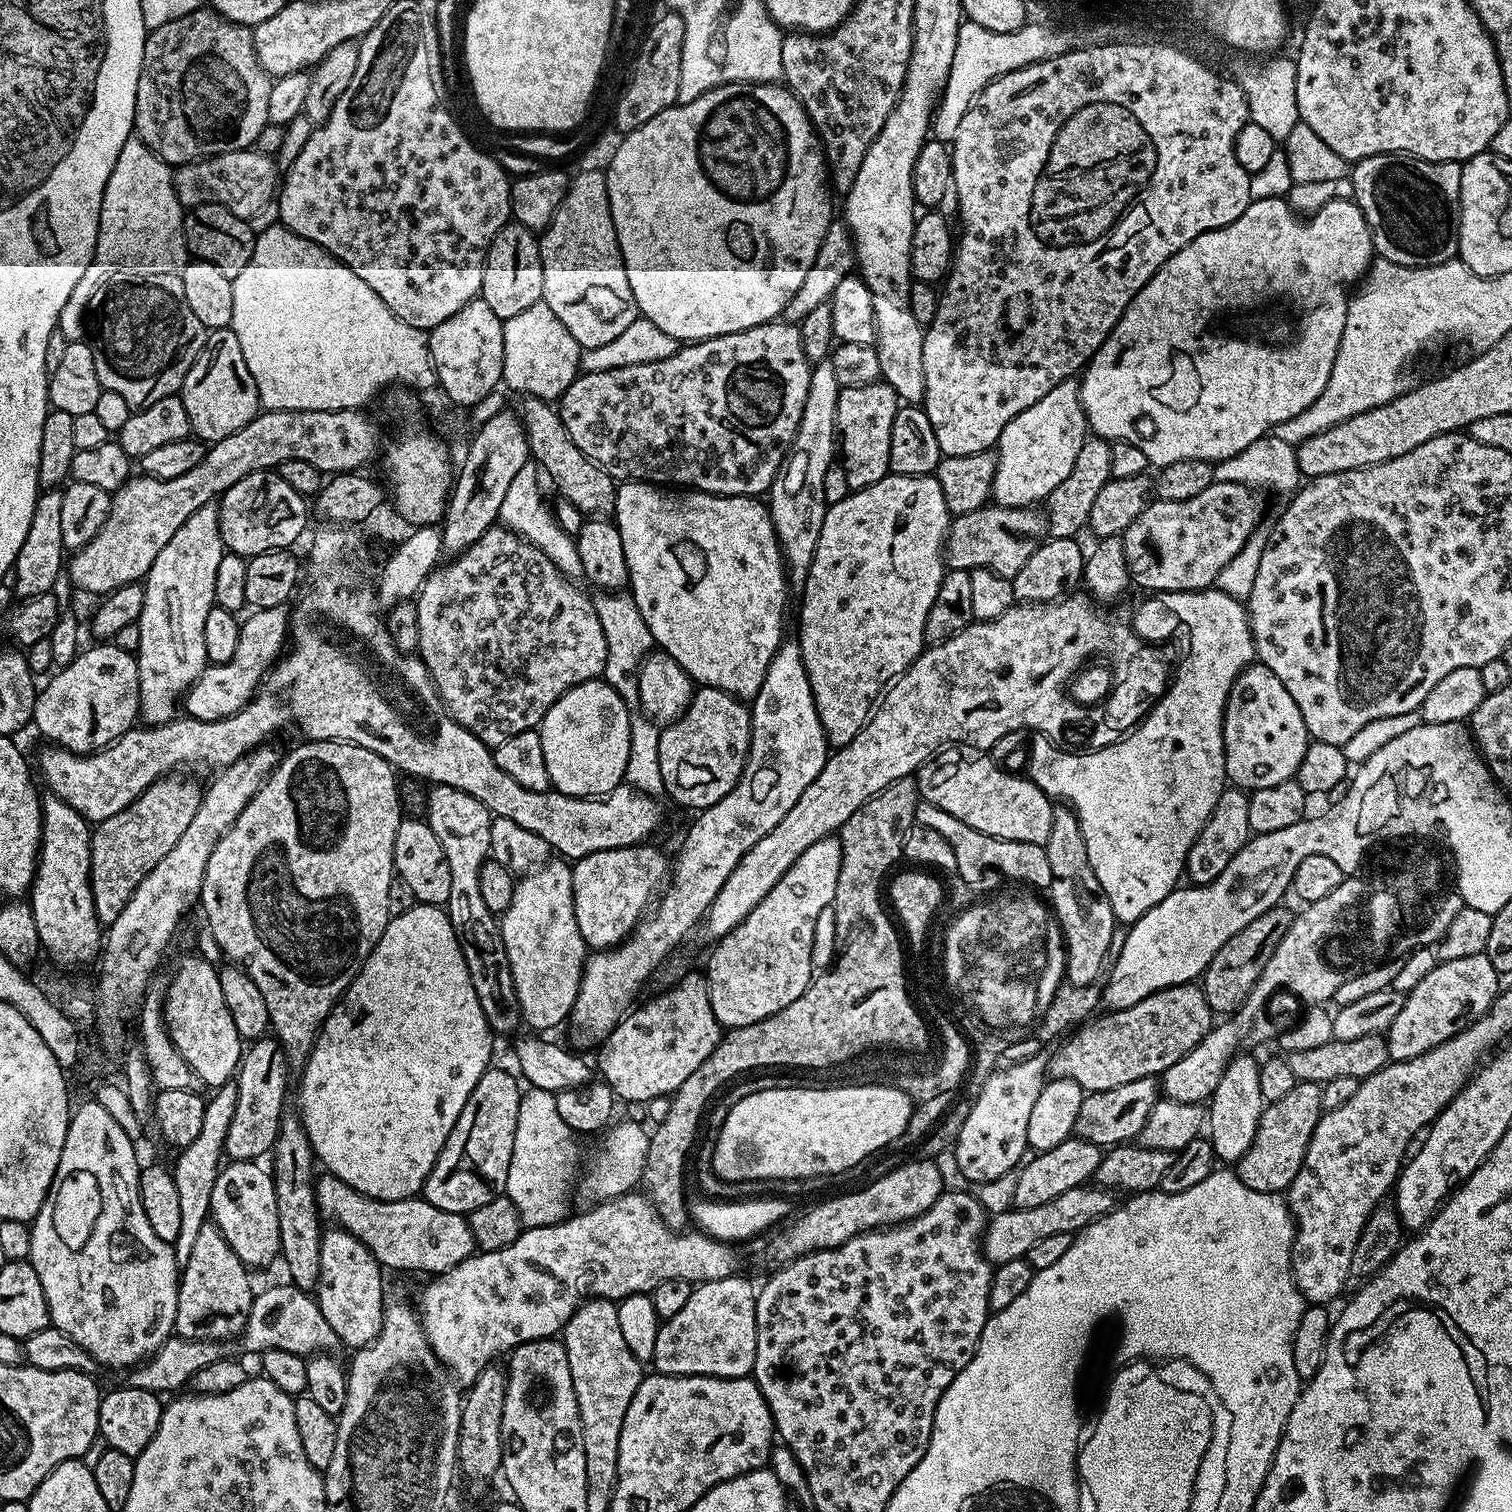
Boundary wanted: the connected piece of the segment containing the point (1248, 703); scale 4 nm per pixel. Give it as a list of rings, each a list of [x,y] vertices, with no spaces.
[[[1253,662],[1238,673],[1224,707],[1224,774],[1235,787],[1255,790],[1293,779],[1309,743],[1290,690],[1265,664]]]

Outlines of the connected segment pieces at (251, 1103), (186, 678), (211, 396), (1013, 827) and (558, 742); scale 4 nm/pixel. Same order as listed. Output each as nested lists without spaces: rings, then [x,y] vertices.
[[[265,1034],[247,1045],[236,1069],[238,1081],[238,1106],[234,1106],[234,1118],[226,1134],[224,1154],[229,1161],[254,1160],[267,1157],[276,1147],[280,1118],[285,1115],[284,1099],[288,1096],[288,1071],[290,1065],[280,1041]]]
[[[215,503],[202,506],[178,526],[178,534],[162,546],[162,554],[154,558],[154,566],[150,566],[148,575],[144,577],[144,601],[142,614],[139,618],[142,642],[140,649],[134,653],[138,674],[140,675],[140,716],[145,725],[165,724],[177,719],[176,703],[181,703],[182,697],[192,684],[204,673],[208,664],[206,641],[204,639],[204,624],[206,614],[216,603],[214,598],[214,578],[218,575],[218,565],[226,554],[222,534],[220,533],[220,510]]]
[[[231,327],[209,331],[207,344],[186,374],[182,395],[193,433],[204,442],[215,442],[242,430],[261,411],[254,374],[242,358],[242,346],[238,346]]]
[[[991,758],[934,765],[923,764],[914,776],[923,803],[938,806],[938,810],[946,810],[966,826],[994,838],[1042,845],[1050,838],[1054,804],[1031,778],[1003,772],[1004,768]]]
[[[603,679],[576,684],[550,710],[546,710],[539,726],[542,738],[542,758],[546,758],[548,783],[553,789],[567,796],[605,796],[624,780],[626,762],[630,758],[630,709],[623,698]]]

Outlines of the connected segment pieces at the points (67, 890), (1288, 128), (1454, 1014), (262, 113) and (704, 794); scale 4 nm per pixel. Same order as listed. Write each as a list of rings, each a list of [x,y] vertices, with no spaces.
[[[45,795],[40,806],[40,854],[36,858],[36,876],[32,880],[30,903],[34,923],[38,926],[40,947],[60,964],[88,964],[92,959],[93,963],[102,948],[102,925],[96,917],[92,897],[91,853],[92,828],[88,821],[78,814],[78,810],[66,806],[62,798]]]
[[[1237,56],[1227,62],[1225,71],[1242,89],[1247,100],[1248,117],[1251,123],[1262,127],[1272,140],[1283,142],[1299,123],[1297,114],[1297,66],[1295,59],[1271,57],[1266,64],[1249,64],[1247,57]]]
[[[1470,954],[1470,958],[1454,958],[1450,962],[1437,962],[1430,974],[1418,982],[1405,995],[1398,1018],[1386,1033],[1388,1059],[1409,1060],[1434,1050],[1442,1042],[1454,1038],[1461,1028],[1477,1020],[1502,990],[1501,973],[1494,970],[1487,954]]]
[[[199,8],[182,18],[176,18],[163,26],[153,28],[144,40],[142,68],[139,71],[138,94],[135,96],[135,122],[133,131],[135,137],[143,142],[151,152],[162,158],[169,166],[179,166],[191,163],[197,159],[205,159],[218,153],[247,151],[251,144],[267,127],[267,99],[270,98],[272,78],[264,72],[257,60],[253,46],[253,34],[247,25],[236,24],[224,16],[218,15],[211,8]]]
[[[697,687],[692,701],[677,720],[663,725],[658,742],[664,792],[684,808],[714,806],[740,780],[752,741],[752,714],[745,701],[717,688]]]

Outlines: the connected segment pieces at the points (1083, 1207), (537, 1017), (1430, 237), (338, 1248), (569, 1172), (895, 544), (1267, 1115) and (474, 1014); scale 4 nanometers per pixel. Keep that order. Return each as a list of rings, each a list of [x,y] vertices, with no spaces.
[[[1081,1186],[1058,1194],[1058,1198],[1050,1198],[1050,1202],[1042,1202],[1042,1206],[1009,1207],[1009,1212],[1000,1212],[993,1220],[991,1217],[985,1223],[982,1241],[984,1256],[994,1266],[1002,1262],[1025,1259],[1028,1251],[1038,1245],[1042,1238],[1051,1237],[1053,1234],[1080,1232],[1098,1218],[1107,1216],[1113,1208],[1117,1207],[1117,1204],[1117,1193],[1111,1188]]]
[[[564,858],[549,859],[547,864],[530,872],[521,875],[515,881],[512,889],[512,901],[510,906],[499,917],[500,933],[502,934],[502,942],[506,946],[506,958],[510,958],[510,974],[514,978],[514,990],[518,994],[518,1002],[520,1003],[520,1015],[525,1025],[529,1024],[529,1029],[544,1030],[540,1028],[556,1028],[560,1023],[567,1021],[572,1015],[572,1007],[580,993],[580,979],[584,973],[584,962],[586,959],[586,945],[582,934],[578,930],[578,922],[574,918],[574,890],[572,889],[572,870],[569,861]]]
[[[1379,152],[1365,160],[1355,161],[1350,172],[1356,205],[1368,223],[1373,249],[1383,259],[1421,268],[1457,259],[1458,226],[1460,225],[1460,191],[1462,190],[1462,164],[1459,160],[1423,160],[1417,156]]]
[[[328,1226],[320,1237],[320,1276],[314,1295],[326,1322],[346,1349],[364,1348],[378,1338],[384,1321],[384,1276],[380,1263],[354,1234],[339,1226]]]
[[[529,1087],[520,1097],[518,1126],[514,1130],[514,1154],[510,1158],[510,1174],[506,1178],[506,1194],[518,1206],[520,1223],[524,1228],[537,1228],[558,1224],[569,1215],[568,1195],[572,1192],[572,1179],[576,1176],[576,1163],[580,1160],[580,1148],[576,1145],[577,1133],[562,1122],[562,1114],[556,1109],[553,1093],[541,1088]]]
[[[889,474],[883,476],[878,482],[874,482],[874,486],[849,491],[848,496],[842,498],[842,502],[828,505],[822,522],[822,534],[818,538],[818,546],[814,550],[814,562],[810,566],[810,574],[804,583],[802,593],[804,601],[800,604],[798,639],[802,650],[802,662],[806,666],[806,674],[810,678],[810,690],[814,694],[818,718],[822,722],[829,745],[849,744],[868,723],[874,711],[874,705],[881,699],[885,689],[895,681],[897,676],[901,676],[924,651],[926,618],[930,614],[930,606],[934,606],[934,598],[938,598],[938,586],[942,586],[942,578],[946,571],[944,537],[948,534],[949,523],[950,513],[946,506],[946,498],[942,498],[942,486],[938,486],[935,475],[897,476]]]
[[[1297,1082],[1294,1090],[1290,1090],[1290,1094],[1285,1094],[1283,1098],[1271,1101],[1260,1116],[1254,1140],[1250,1142],[1250,1148],[1242,1154],[1240,1160],[1235,1161],[1234,1171],[1238,1179],[1250,1190],[1273,1194],[1287,1193],[1288,1187],[1291,1186],[1304,1161],[1308,1143],[1314,1134],[1314,1126],[1318,1126],[1321,1115],[1320,1085],[1314,1082]]]
[[[417,902],[413,908],[406,910],[406,914],[398,914],[389,919],[386,930],[382,934],[382,938],[374,946],[374,950],[366,958],[366,962],[360,967],[354,979],[350,982],[350,986],[345,990],[344,995],[340,997],[340,1001],[332,1007],[332,1012],[326,1018],[326,1022],[321,1026],[320,1031],[316,1034],[316,1044],[312,1047],[312,1052],[308,1056],[308,1060],[302,1065],[304,1072],[300,1076],[300,1109],[298,1115],[300,1121],[304,1123],[304,1129],[308,1135],[308,1141],[312,1147],[315,1159],[325,1164],[327,1171],[331,1175],[342,1178],[342,1182],[346,1182],[346,1186],[354,1186],[354,1190],[358,1190],[362,1194],[366,1194],[370,1198],[378,1198],[379,1200],[411,1200],[423,1189],[426,1178],[430,1174],[430,1170],[434,1166],[434,1162],[438,1158],[438,1154],[442,1150],[442,1146],[446,1142],[446,1138],[450,1138],[450,1130],[454,1130],[454,1122],[458,1122],[458,1114],[462,1114],[462,1106],[466,1106],[466,1098],[470,1098],[470,1090],[474,1090],[474,1086],[478,1086],[478,1078],[482,1078],[482,1074],[493,1063],[492,1060],[492,1039],[494,1033],[486,1022],[486,1014],[482,1014],[482,1006],[478,1002],[478,994],[474,990],[474,982],[470,978],[470,970],[466,966],[466,958],[460,949],[458,938],[454,934],[454,926],[450,922],[447,911],[443,907],[435,904],[421,904]]]

